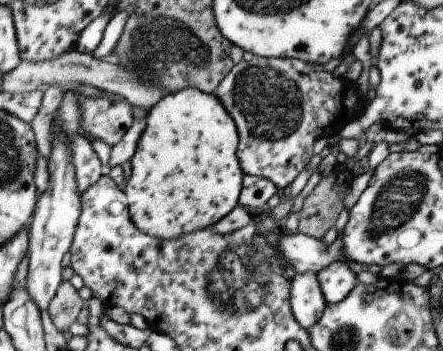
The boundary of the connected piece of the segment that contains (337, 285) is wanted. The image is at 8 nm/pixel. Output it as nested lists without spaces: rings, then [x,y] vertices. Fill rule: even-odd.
[[[335,261],[318,273],[320,287],[326,299],[326,303],[339,303],[357,282],[357,274],[353,273],[347,263]]]

